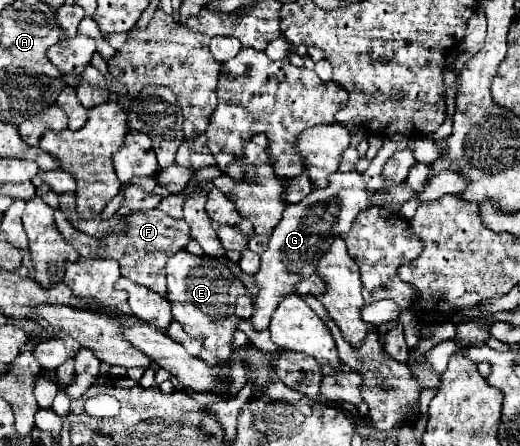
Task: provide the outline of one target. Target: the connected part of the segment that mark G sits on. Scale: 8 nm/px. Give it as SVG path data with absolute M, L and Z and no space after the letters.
M335 172L329 176L329 186L323 190L313 190L307 198L303 198L297 204L289 204L285 208L285 216L277 224L277 228L271 234L267 250L261 254L263 262L259 272L255 274L255 282L259 292L253 298L253 314L249 322L257 332L269 328L269 320L273 314L273 308L277 308L277 300L285 296L285 292L295 292L295 284L303 278L311 276L315 272L315 240L317 236L325 236L325 216L329 214L329 230L335 234L335 218L355 218L359 210L371 208L371 206L383 206L383 204L403 204L411 198L417 198L421 202L431 202L441 198L443 194L461 194L469 186L469 180L459 172L439 172L433 178L429 178L421 192L415 192L407 186L407 182L399 182L391 186L389 190L367 190L365 178L361 172Z

